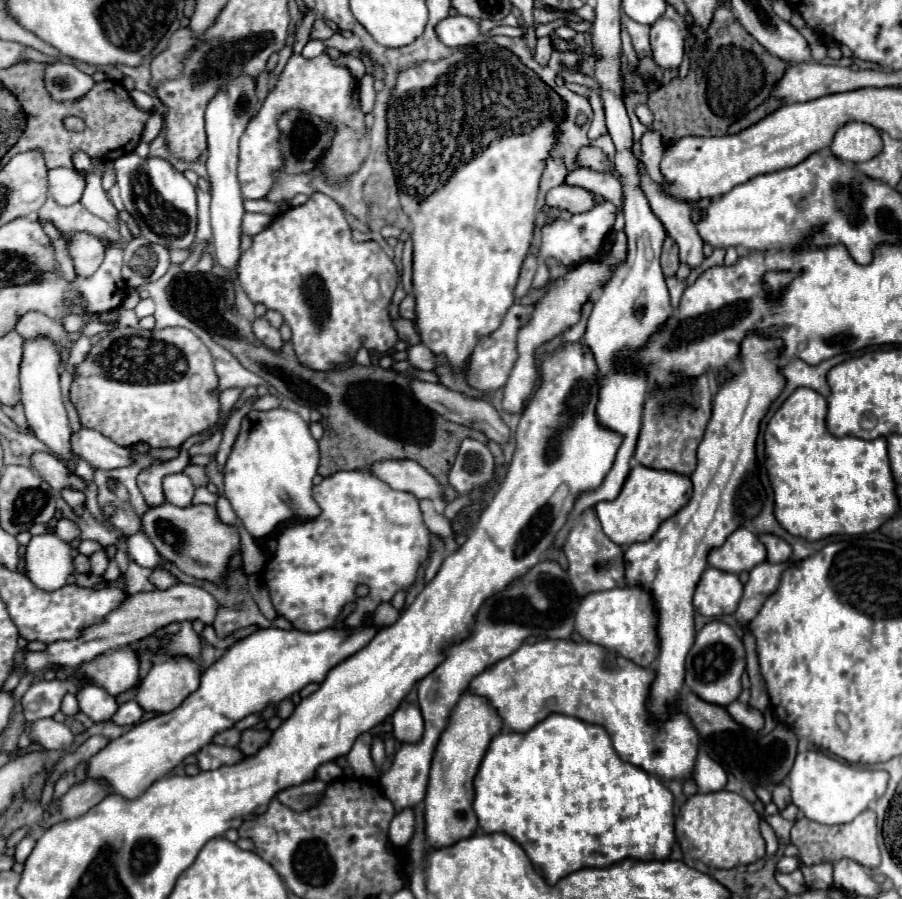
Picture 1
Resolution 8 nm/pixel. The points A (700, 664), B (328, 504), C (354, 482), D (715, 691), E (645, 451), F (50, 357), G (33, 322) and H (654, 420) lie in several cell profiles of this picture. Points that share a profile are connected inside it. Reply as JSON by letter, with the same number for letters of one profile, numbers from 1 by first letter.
{"A":1,"B":2,"C":2,"D":1,"E":3,"F":4,"G":5,"H":3}

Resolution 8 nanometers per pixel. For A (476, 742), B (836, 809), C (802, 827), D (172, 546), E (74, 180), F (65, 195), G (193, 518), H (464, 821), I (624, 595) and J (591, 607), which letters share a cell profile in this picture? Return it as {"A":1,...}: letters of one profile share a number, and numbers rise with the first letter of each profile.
{"A":1,"B":2,"C":3,"D":4,"E":5,"F":5,"G":4,"H":1,"I":6,"J":6}

